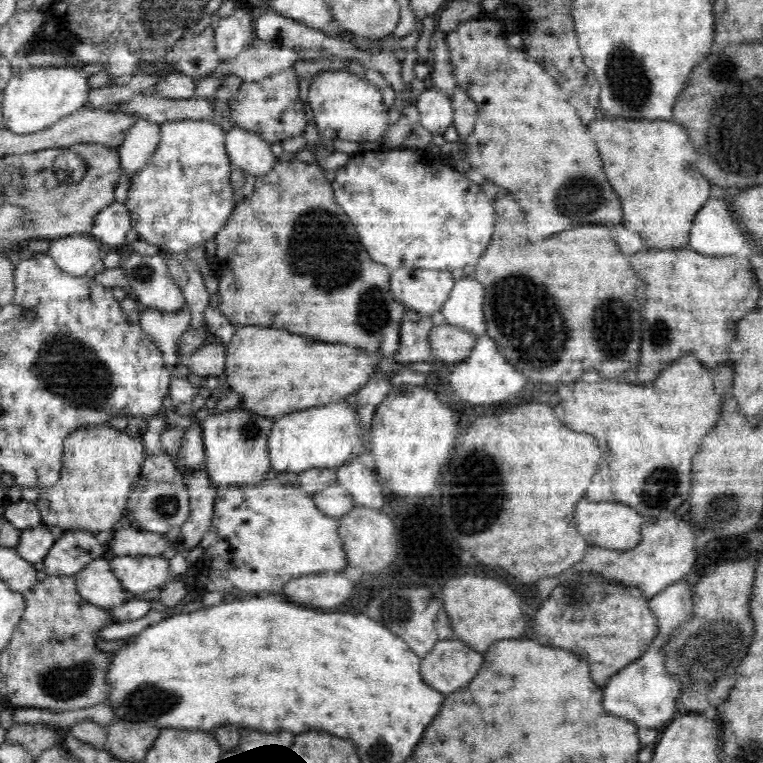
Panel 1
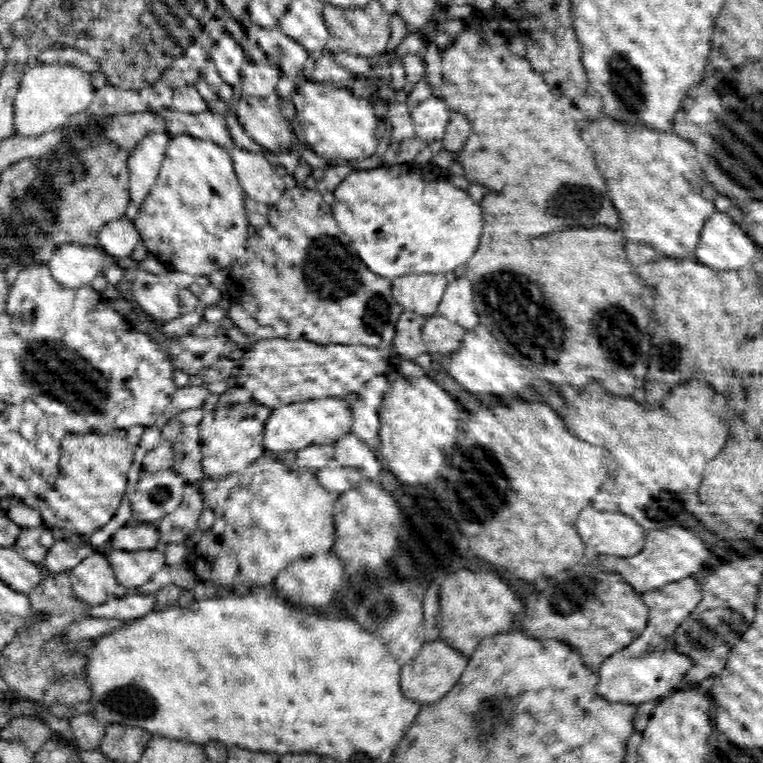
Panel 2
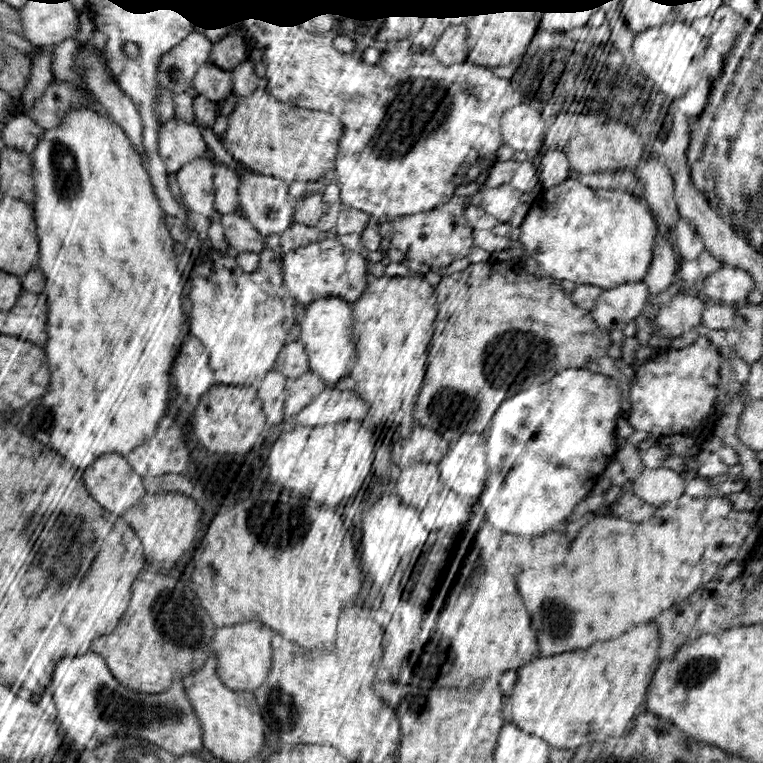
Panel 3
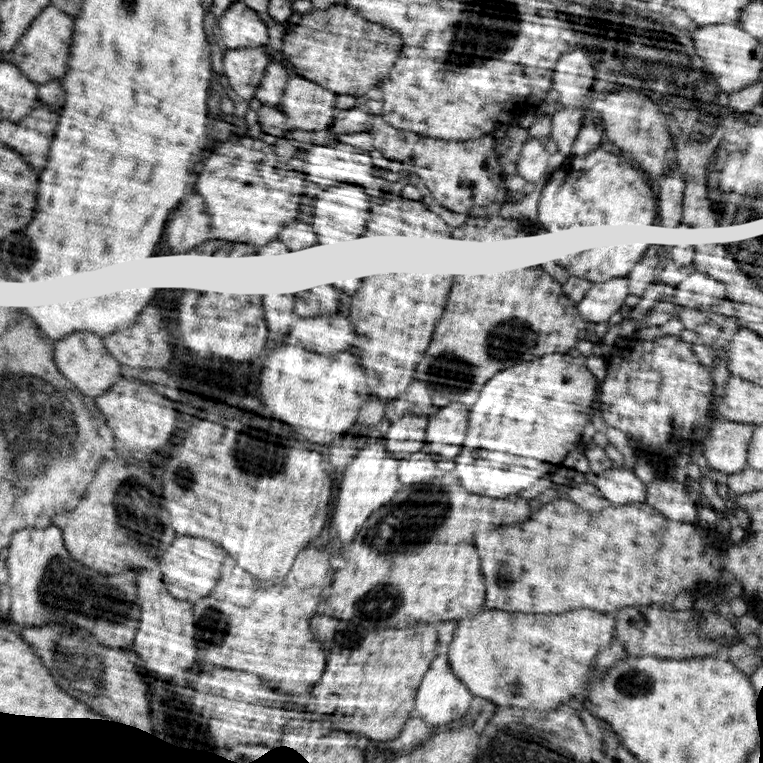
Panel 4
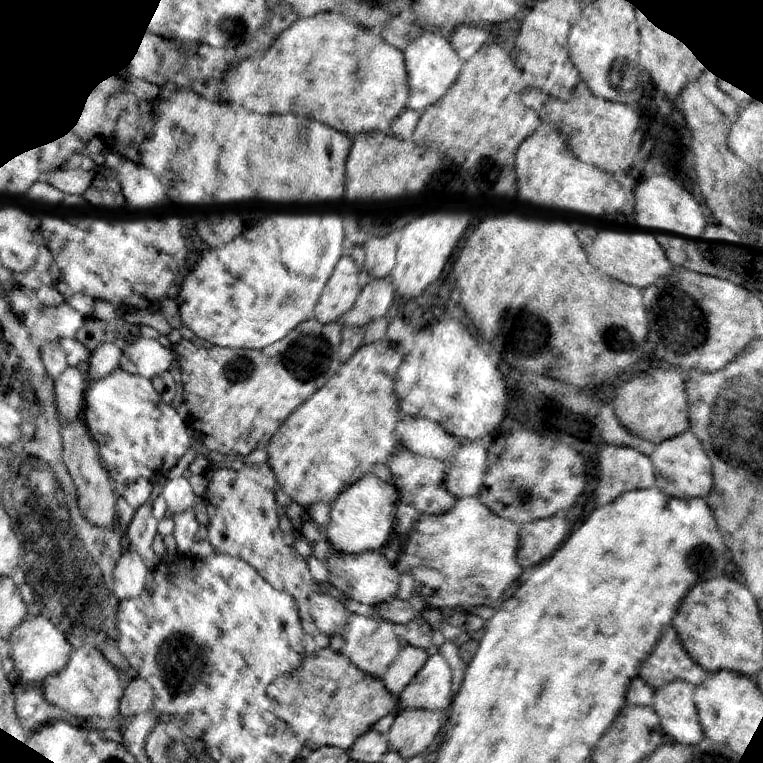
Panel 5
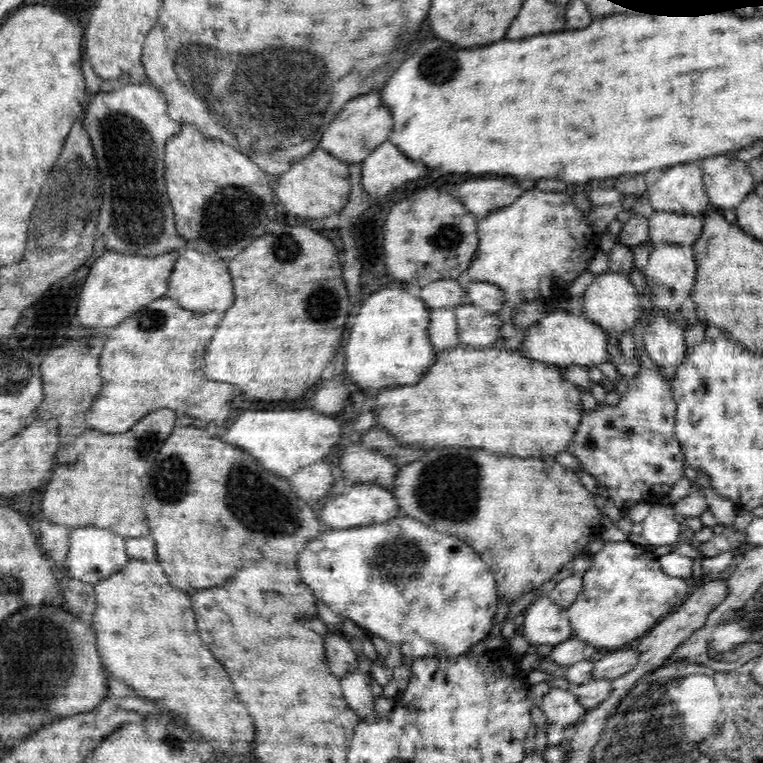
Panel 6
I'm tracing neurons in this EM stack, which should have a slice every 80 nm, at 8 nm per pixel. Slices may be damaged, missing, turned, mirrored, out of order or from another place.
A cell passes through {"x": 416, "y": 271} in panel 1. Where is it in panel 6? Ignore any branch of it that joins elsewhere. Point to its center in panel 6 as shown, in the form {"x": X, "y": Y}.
{"x": 363, "y": 504}

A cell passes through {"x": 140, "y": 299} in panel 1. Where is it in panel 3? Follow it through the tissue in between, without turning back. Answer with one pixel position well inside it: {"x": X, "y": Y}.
{"x": 501, "y": 202}

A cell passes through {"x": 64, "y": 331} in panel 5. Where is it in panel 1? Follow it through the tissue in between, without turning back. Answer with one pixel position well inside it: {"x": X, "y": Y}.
{"x": 233, "y": 35}

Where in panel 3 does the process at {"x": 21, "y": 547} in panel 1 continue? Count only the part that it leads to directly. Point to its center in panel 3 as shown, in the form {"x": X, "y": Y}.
{"x": 211, "y": 82}

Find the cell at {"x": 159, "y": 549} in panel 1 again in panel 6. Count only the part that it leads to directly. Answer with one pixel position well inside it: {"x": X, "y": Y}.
{"x": 667, "y": 229}

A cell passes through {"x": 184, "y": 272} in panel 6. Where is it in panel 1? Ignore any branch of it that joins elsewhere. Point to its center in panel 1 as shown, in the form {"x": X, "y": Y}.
{"x": 615, "y": 525}

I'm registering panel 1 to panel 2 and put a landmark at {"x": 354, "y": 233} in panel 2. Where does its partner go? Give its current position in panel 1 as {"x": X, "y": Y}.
{"x": 353, "y": 216}

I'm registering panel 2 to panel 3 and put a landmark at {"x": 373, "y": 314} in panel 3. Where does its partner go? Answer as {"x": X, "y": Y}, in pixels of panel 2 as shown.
{"x": 282, "y": 394}

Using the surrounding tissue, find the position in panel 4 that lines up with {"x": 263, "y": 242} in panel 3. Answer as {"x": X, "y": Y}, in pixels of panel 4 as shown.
{"x": 298, "y": 136}

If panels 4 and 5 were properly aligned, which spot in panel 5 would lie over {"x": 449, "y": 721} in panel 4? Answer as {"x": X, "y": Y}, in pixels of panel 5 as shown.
{"x": 435, "y": 33}

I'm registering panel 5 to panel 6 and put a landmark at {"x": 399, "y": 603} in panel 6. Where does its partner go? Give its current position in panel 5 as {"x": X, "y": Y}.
{"x": 257, "y": 276}

